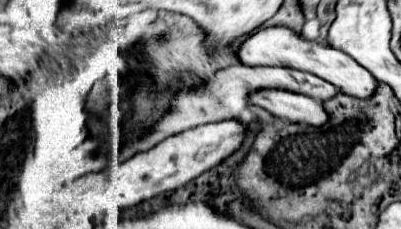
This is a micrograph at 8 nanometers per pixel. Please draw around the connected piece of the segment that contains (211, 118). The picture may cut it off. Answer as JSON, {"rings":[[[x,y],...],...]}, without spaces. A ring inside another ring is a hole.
{"rings":[[[231,65],[225,69],[219,69],[213,77],[205,79],[205,85],[201,85],[201,89],[193,89],[193,93],[177,93],[177,97],[171,99],[171,105],[165,113],[165,117],[161,121],[157,121],[157,125],[153,125],[153,133],[149,133],[149,137],[145,137],[145,141],[129,141],[129,145],[123,145],[119,159],[125,161],[129,157],[133,157],[139,151],[149,151],[151,147],[155,147],[159,141],[167,139],[169,135],[181,133],[185,129],[203,125],[203,123],[215,123],[215,121],[225,121],[225,119],[233,119],[239,117],[241,111],[249,105],[249,93],[263,89],[263,87],[275,87],[275,89],[287,89],[293,93],[303,93],[309,95],[313,99],[325,101],[331,99],[337,93],[337,87],[311,75],[311,73],[303,73],[297,69],[289,69],[289,67],[249,67],[249,65]]]}

